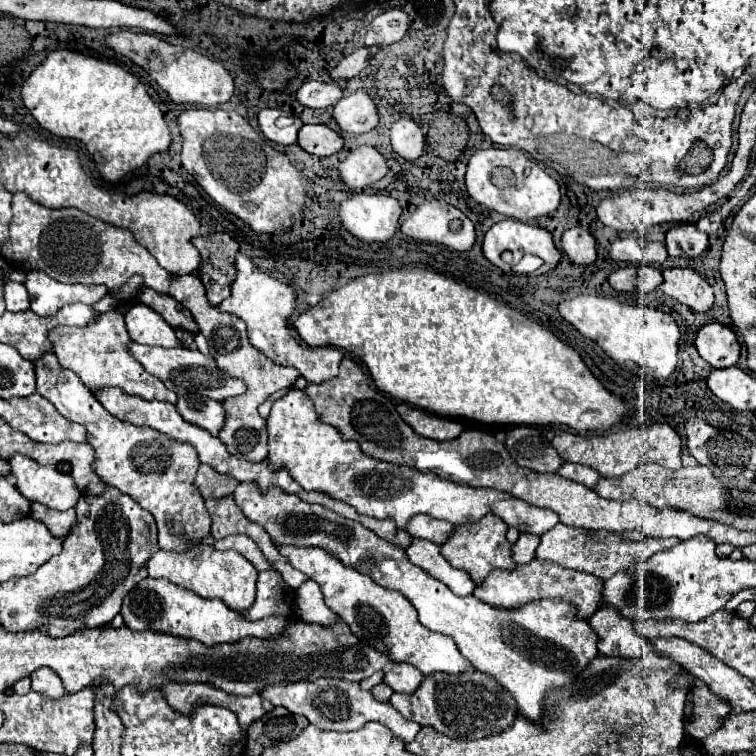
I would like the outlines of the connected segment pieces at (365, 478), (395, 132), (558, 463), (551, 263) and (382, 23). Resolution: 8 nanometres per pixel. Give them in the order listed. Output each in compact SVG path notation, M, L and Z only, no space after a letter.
M290 389L272 405L268 435L268 461L272 471L286 469L302 489L322 491L374 519L392 519L400 531L404 531L410 519L420 513L432 515L434 519L446 519L454 525L476 523L490 511L494 501L510 497L496 489L458 485L440 479L436 473L420 473L410 467L364 455L356 441L344 441L332 425L320 423L312 401L298 389Z
M400 119L390 127L390 143L394 153L414 161L424 151L424 135L412 119Z
M532 427L512 429L506 437L506 449L518 465L538 473L556 473L564 465L556 449L540 439L540 431Z
M504 219L504 221L500 221L500 223L494 223L494 225L488 229L488 233L484 235L482 253L484 253L484 257L486 257L492 265L500 267L504 273L510 273L512 265L516 265L516 263L522 259L522 255L526 255L526 253L532 253L532 255L538 255L538 257L544 259L544 269L542 269L542 273L548 273L548 271L554 269L556 263L560 261L560 251L554 247L552 235L550 235L546 229L542 229L542 227L538 227L538 225L530 225L530 223L516 221L516 219Z
M388 9L372 19L366 33L366 47L386 47L390 43L396 43L406 35L406 29L408 15L402 9Z

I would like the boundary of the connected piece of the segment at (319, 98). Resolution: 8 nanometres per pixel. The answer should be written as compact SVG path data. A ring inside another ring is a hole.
M306 81L296 91L296 99L300 105L310 109L326 109L334 105L342 97L342 89L334 83L318 83L318 81Z

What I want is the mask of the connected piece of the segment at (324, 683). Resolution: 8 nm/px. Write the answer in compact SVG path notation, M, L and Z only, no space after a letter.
M318 679L318 681L298 681L278 687L266 687L262 691L262 699L270 701L272 705L282 705L292 713L304 715L312 725L318 729L334 729L334 731L358 731L370 721L386 725L392 735L404 743L410 743L414 735L422 729L418 723L402 717L396 713L390 703L380 703L372 697L370 691L362 691L358 683L346 681L346 679Z

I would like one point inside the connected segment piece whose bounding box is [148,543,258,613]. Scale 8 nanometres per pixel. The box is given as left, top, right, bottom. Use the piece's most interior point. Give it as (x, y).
(226, 575)

